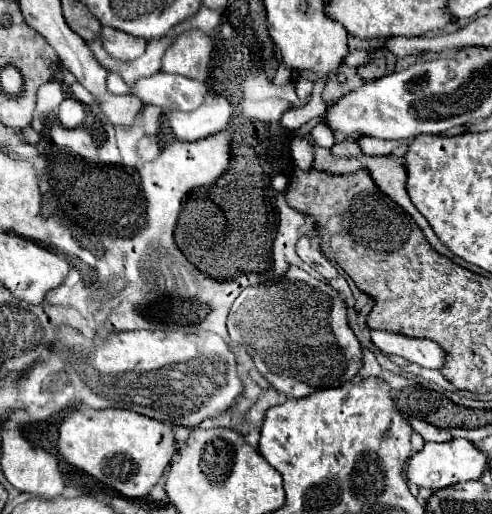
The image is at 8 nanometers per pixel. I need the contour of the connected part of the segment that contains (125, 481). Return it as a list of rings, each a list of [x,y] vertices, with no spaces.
[[[92,410],[70,412],[58,434],[58,450],[66,462],[88,472],[126,498],[146,498],[148,490],[162,478],[176,452],[174,430],[170,424],[152,420],[132,410]]]

